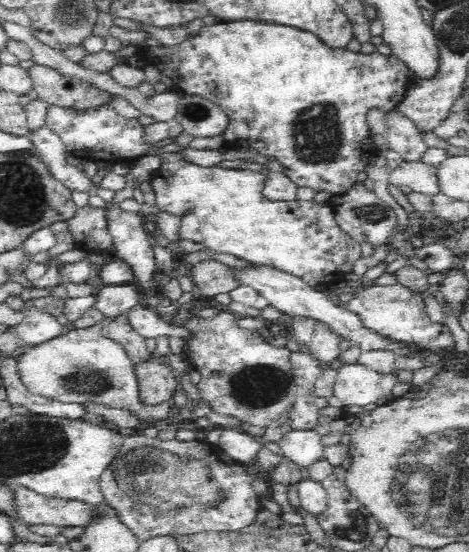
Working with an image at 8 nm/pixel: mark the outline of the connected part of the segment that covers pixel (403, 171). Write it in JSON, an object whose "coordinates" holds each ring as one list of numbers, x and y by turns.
{"coordinates":[[402,160,390,171,388,182,396,187,407,185,412,192,435,196,441,194,437,173,439,173,438,166,425,162,409,163,409,161]]}

